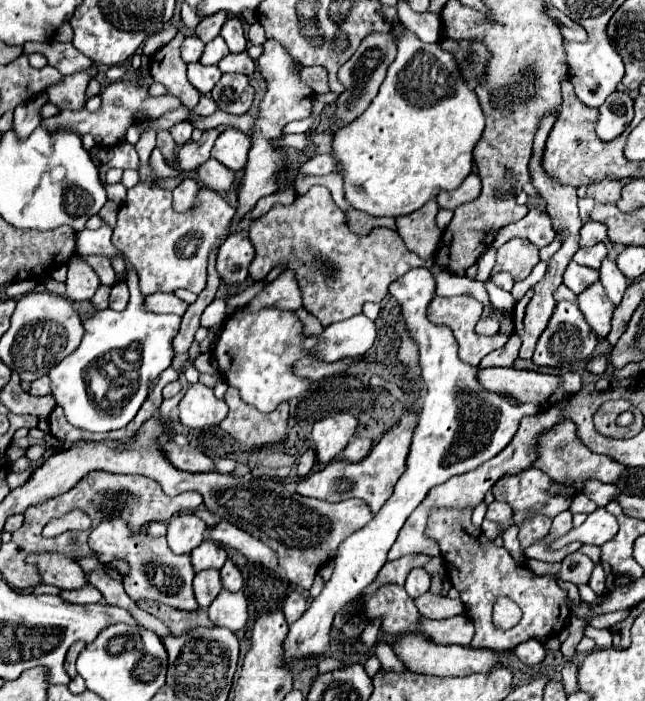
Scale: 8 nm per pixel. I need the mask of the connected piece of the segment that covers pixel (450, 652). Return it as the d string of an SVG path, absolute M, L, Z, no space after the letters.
M403 635L395 641L393 647L395 655L407 665L409 671L413 673L423 673L423 675L441 675L441 677L463 677L463 675L473 675L473 673L487 673L493 667L507 665L507 657L511 651L495 651L495 649L471 649L471 647L457 647L457 645L435 645L433 641L421 637L421 635Z

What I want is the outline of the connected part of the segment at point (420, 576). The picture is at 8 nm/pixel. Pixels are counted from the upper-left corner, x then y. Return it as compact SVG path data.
M411 569L407 581L405 581L405 591L409 593L409 597L419 597L423 593L429 591L431 585L431 575L425 569Z

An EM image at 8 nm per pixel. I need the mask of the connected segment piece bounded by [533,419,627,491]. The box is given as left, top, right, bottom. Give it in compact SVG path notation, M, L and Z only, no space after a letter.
M563 419L551 429L545 429L537 437L537 459L533 461L533 467L547 473L553 483L563 487L575 487L577 491L583 489L583 483L587 479L597 479L601 483L615 483L627 471L623 463L609 459L605 455L597 455L587 445L583 445L583 441L577 437L577 425L569 419Z

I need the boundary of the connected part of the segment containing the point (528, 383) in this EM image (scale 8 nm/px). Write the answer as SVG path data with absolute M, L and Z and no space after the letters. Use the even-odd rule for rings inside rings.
M479 367L477 381L483 389L499 397L511 397L517 403L547 403L553 391L563 385L557 375L521 371L515 367Z

